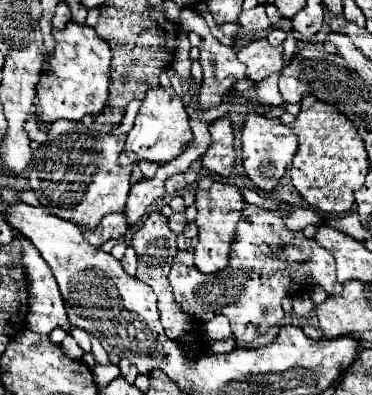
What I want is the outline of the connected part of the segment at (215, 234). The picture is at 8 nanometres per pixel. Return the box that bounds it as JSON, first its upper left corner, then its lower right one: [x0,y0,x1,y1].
[194,176,246,274]

